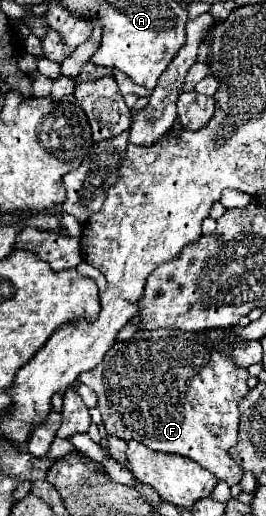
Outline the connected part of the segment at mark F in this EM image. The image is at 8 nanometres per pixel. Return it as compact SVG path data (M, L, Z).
M136 331L130 341L116 343L98 367L82 373L78 381L96 391L98 409L108 435L116 435L124 441L136 439L154 451L184 455L208 469L218 481L230 487L240 483L244 471L234 463L228 451L238 443L238 403L248 393L248 371L244 367L234 367L228 357L222 357L204 333Z

